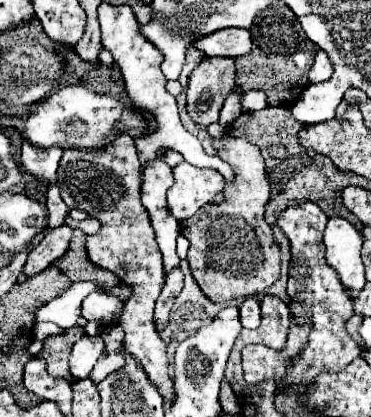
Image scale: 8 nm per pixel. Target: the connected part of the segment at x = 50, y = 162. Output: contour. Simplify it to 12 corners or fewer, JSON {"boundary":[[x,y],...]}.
{"boundary":[[25,141],[21,163],[51,187],[63,151]]}

